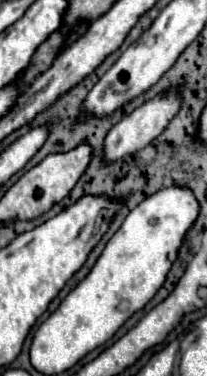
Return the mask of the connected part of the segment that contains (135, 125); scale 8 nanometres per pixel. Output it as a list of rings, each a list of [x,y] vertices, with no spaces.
[[[170,91],[168,95],[162,95],[162,97],[146,101],[136,111],[132,111],[130,115],[126,115],[120,123],[116,123],[108,131],[108,135],[104,139],[104,161],[106,163],[116,163],[116,161],[124,159],[126,155],[134,155],[136,151],[144,149],[152,139],[156,139],[164,131],[164,127],[170,123],[170,119],[178,113],[180,101],[182,99],[174,91]]]

